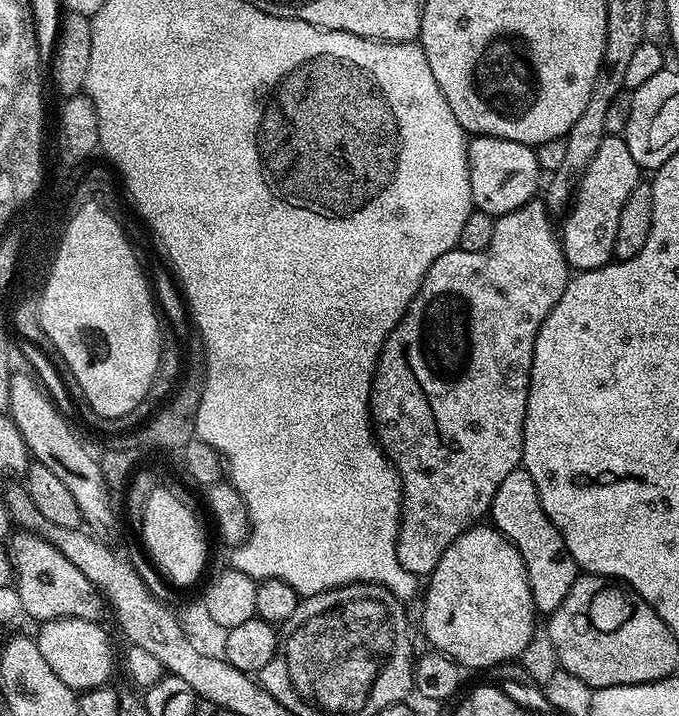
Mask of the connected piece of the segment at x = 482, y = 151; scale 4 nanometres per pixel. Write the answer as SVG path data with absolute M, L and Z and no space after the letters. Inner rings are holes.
M472 136L468 140L468 177L470 178L470 194L475 211L485 212L488 216L495 218L518 210L533 199L541 187L542 173L536 153L529 145L522 142L510 142L506 138Z

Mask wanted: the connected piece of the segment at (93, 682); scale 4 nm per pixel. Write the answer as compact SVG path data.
M46 620L39 625L40 633L35 633L34 639L38 650L42 650L42 658L46 658L46 666L66 682L74 690L103 688L112 676L112 644L108 641L108 632L103 623L95 620Z

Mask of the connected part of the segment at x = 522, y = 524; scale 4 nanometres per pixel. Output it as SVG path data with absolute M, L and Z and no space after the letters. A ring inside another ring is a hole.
M522 466L506 474L506 478L502 478L494 494L490 520L522 554L537 613L552 613L562 604L562 598L570 594L570 586L574 586L578 569L562 534L546 514L546 510L542 510L534 478L530 478L530 474Z

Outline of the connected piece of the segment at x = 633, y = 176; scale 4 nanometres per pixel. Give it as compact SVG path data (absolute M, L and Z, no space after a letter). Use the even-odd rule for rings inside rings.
M623 135L605 136L602 146L598 146L598 154L594 154L590 166L586 166L584 177L580 179L574 193L574 203L567 213L564 236L562 232L564 258L573 269L589 272L613 259L618 217L622 215L622 206L626 206L626 198L630 198L641 180L642 169L634 162Z

